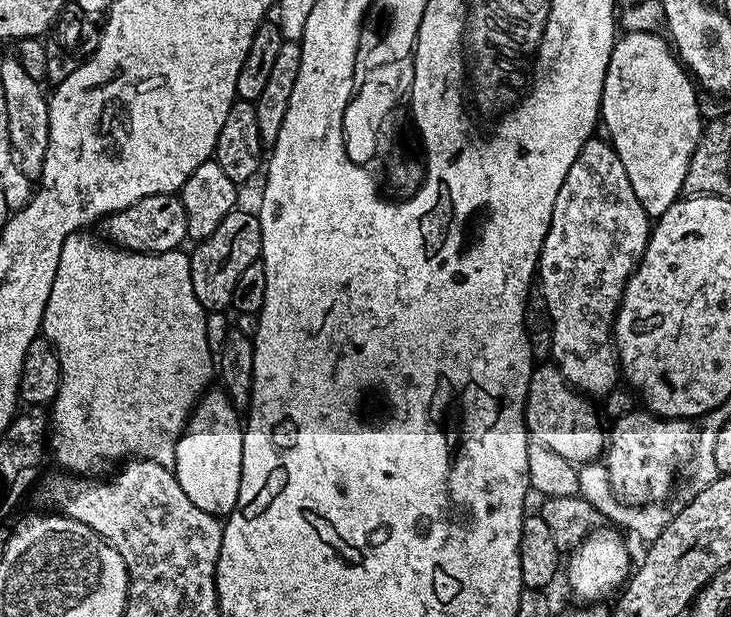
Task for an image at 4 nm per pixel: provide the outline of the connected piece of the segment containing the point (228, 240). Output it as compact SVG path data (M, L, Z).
M234 210L218 222L218 230L210 234L210 238L199 241L196 249L191 249L190 278L194 286L194 294L198 302L208 312L222 312L231 305L234 286L238 278L242 278L242 270L246 266L257 263L261 259L262 230L260 218L255 211L240 212Z

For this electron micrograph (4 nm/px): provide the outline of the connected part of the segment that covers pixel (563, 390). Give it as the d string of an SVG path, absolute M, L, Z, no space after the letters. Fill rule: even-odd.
M539 365L532 373L524 412L529 441L545 445L573 464L591 463L598 458L596 456L599 452L601 455L604 448L601 441L595 442L598 436L594 431L596 418L586 403L581 403L572 396L574 394L566 387L559 371L553 365L550 366Z

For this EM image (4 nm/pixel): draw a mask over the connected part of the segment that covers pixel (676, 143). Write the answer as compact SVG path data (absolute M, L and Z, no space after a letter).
M628 32L617 39L604 79L600 120L602 128L608 131L607 139L622 162L622 170L626 170L626 178L630 178L630 186L638 202L642 202L642 210L646 210L650 218L666 214L666 210L670 210L670 206L681 199L688 163L702 131L700 104L696 101L695 89L697 87L693 79L663 35L654 32Z

